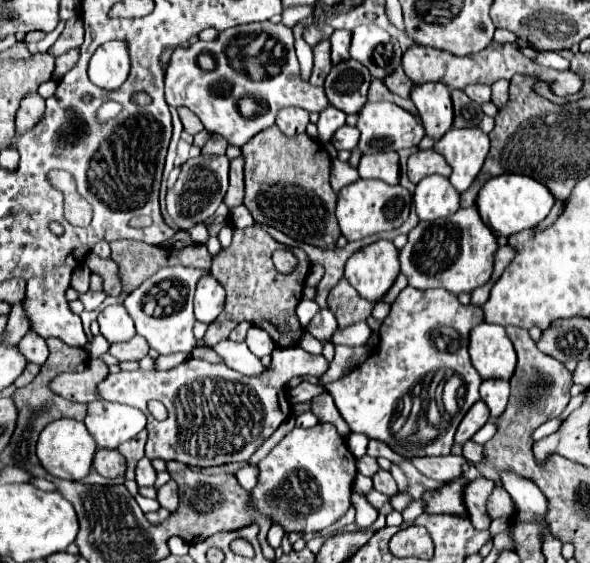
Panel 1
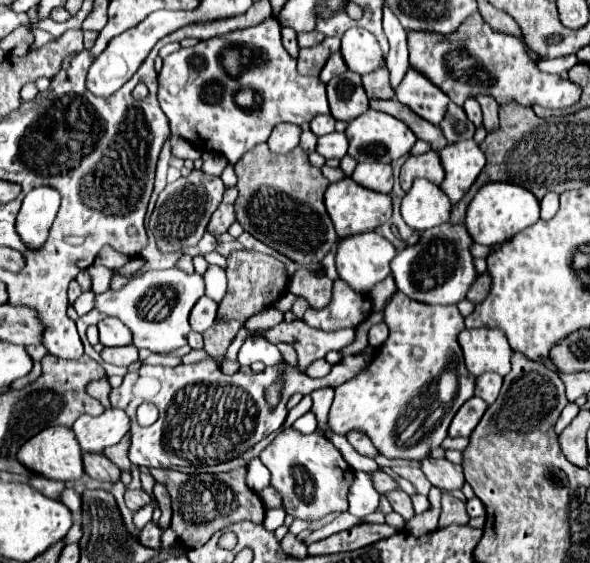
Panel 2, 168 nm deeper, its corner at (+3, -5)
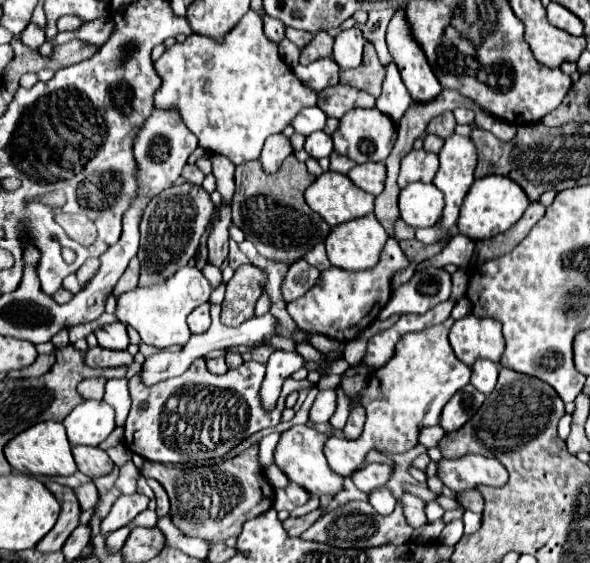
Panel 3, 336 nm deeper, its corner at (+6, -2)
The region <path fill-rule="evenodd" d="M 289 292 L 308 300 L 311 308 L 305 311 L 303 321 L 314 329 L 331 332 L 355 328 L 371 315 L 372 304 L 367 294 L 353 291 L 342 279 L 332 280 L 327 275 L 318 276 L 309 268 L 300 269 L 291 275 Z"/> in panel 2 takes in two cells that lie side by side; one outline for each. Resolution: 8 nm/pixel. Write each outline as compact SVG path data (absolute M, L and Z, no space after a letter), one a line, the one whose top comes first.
M303 268L289 278L289 292L304 297L311 308L320 309L332 302L333 284L334 280L327 275L318 276L315 271Z
M334 280L332 302L328 307L309 308L303 315L304 323L322 331L355 328L371 315L372 304L367 294L353 291L345 281Z

